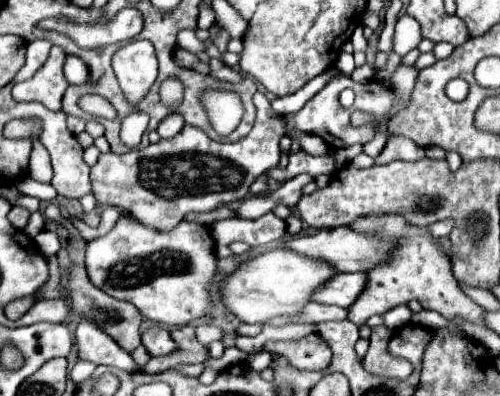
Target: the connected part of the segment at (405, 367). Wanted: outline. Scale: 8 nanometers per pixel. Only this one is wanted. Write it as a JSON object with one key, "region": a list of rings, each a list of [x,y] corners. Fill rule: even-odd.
{"region":[[[375,326],[371,328],[369,338],[369,350],[363,358],[363,368],[375,376],[381,378],[407,378],[413,370],[411,362],[401,358],[395,358],[387,350],[387,342],[393,336],[393,332],[387,326]]]}

